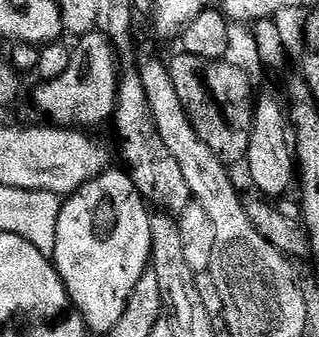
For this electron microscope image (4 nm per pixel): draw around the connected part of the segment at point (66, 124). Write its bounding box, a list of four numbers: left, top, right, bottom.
[33,33,119,129]

